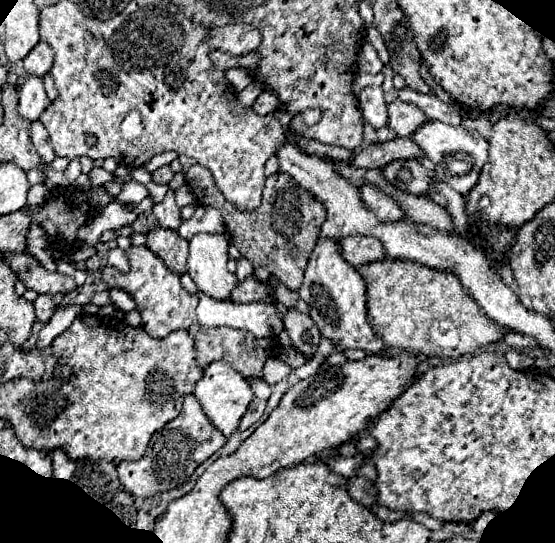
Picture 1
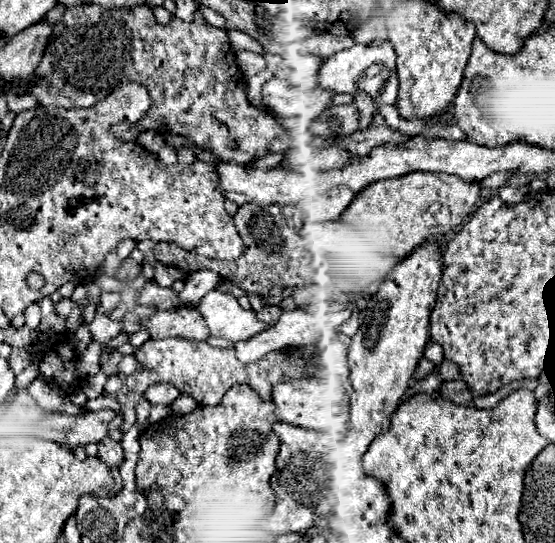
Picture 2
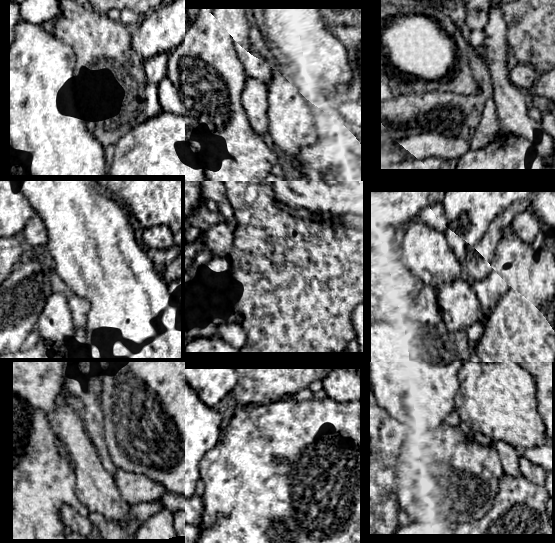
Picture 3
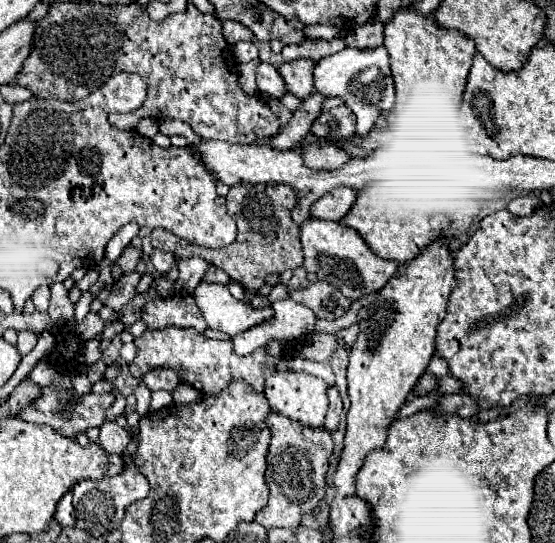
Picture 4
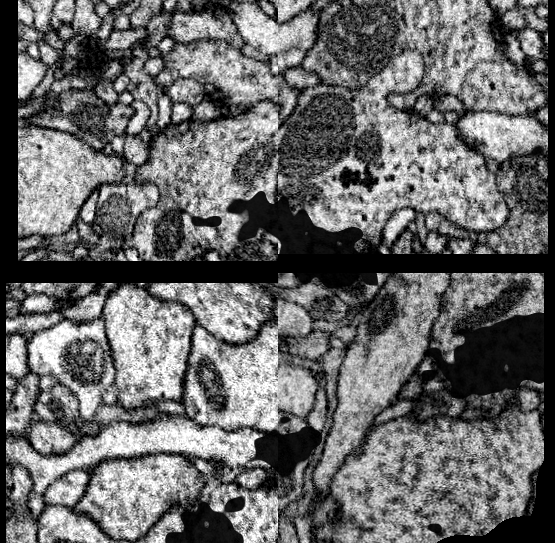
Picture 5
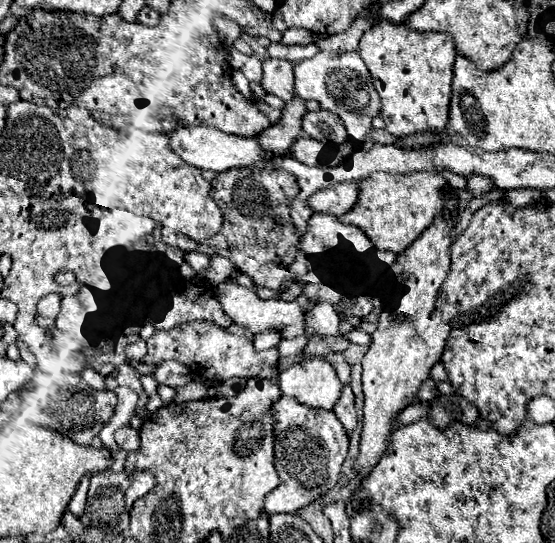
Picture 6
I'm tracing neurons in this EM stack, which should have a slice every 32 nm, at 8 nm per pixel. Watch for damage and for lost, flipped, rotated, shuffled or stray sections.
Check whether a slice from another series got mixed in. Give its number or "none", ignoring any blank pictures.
3

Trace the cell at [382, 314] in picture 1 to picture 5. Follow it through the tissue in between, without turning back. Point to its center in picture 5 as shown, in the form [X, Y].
[130, 498]

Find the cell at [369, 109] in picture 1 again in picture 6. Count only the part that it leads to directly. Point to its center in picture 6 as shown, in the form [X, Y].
[252, 69]

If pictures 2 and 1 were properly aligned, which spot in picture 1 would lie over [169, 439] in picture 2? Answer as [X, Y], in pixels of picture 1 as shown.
[102, 336]

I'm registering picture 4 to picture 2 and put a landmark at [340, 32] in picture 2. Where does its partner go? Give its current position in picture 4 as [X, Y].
[334, 35]

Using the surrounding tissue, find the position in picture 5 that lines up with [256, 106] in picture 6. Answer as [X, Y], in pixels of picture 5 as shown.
[531, 80]

